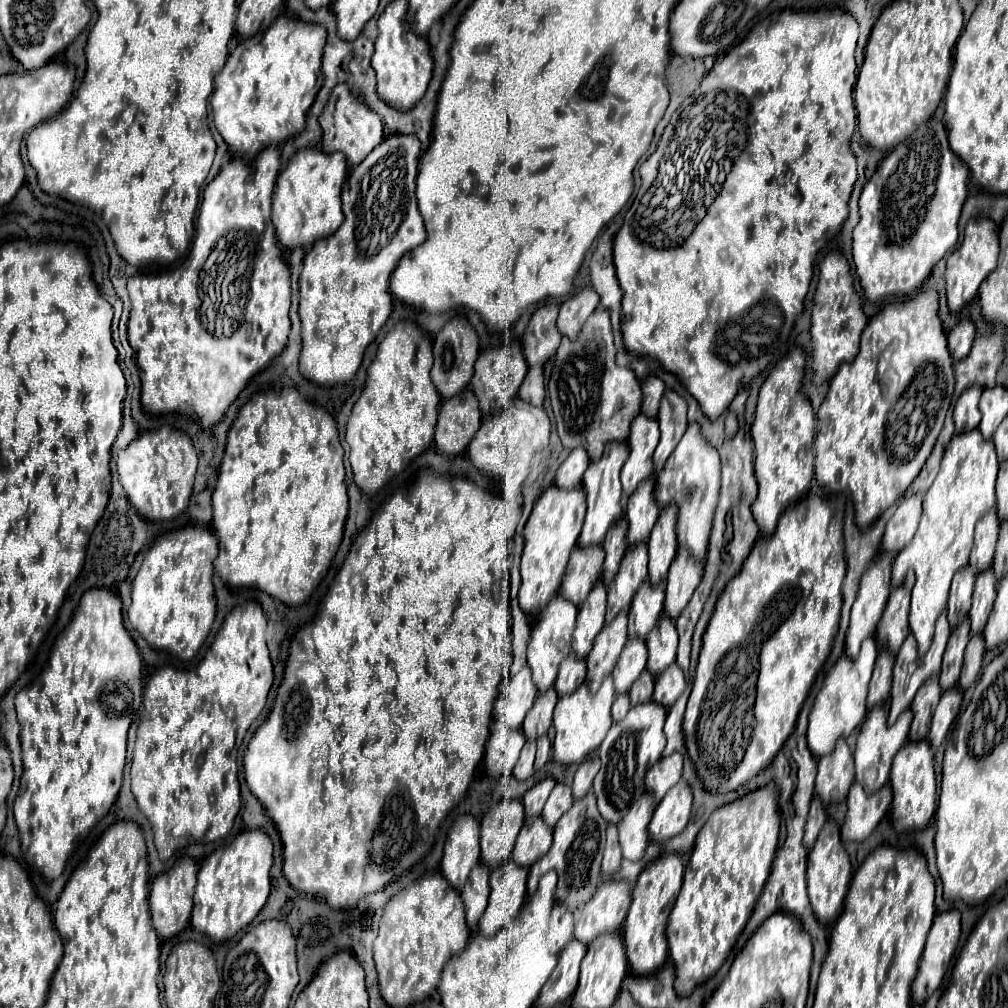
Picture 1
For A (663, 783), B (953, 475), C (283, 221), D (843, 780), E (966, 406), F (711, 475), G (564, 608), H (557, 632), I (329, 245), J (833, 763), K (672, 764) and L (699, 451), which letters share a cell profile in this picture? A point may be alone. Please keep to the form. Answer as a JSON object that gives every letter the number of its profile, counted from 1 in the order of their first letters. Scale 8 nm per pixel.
{"A":1,"B":2,"C":3,"D":4,"E":5,"F":6,"G":7,"H":7,"I":8,"J":4,"K":1,"L":6}

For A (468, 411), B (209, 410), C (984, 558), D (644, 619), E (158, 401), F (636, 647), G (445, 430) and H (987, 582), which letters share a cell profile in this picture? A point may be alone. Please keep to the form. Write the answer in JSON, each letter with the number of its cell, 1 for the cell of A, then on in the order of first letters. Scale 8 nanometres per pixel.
{"A":1,"B":2,"C":3,"D":4,"E":2,"F":5,"G":1,"H":6}

